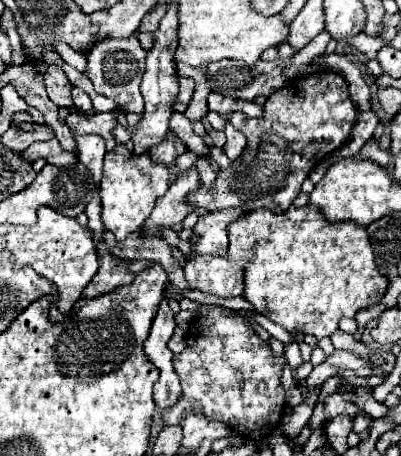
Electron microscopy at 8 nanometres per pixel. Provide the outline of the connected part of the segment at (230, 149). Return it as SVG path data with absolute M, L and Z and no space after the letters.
M227 122L227 128L225 128L225 134L227 134L227 144L225 144L225 154L229 156L229 160L235 160L241 156L241 152L245 150L245 144L247 144L247 138L235 130L229 122Z

